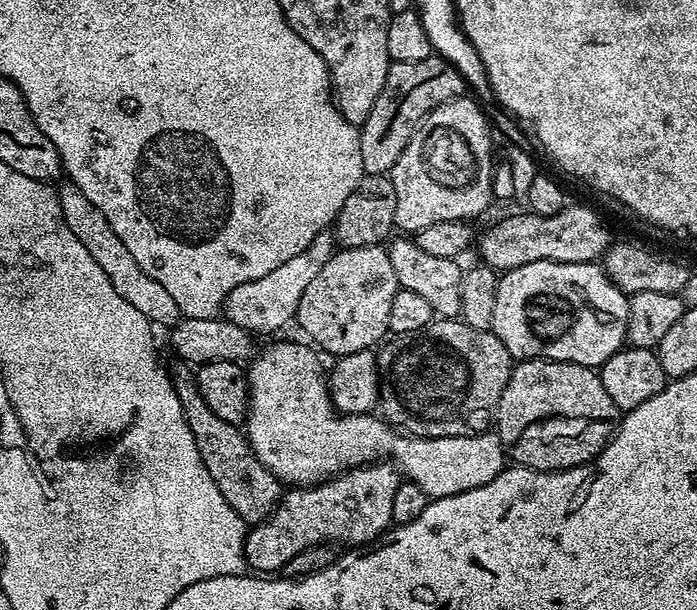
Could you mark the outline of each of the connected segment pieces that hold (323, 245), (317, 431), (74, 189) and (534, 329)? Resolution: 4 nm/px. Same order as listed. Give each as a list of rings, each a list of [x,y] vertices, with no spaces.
[[[331,231],[319,232],[310,246],[302,250],[302,254],[294,254],[290,262],[282,262],[270,274],[262,274],[254,282],[242,282],[242,286],[234,286],[234,290],[224,301],[223,311],[226,319],[234,322],[234,326],[242,326],[250,334],[256,332],[276,332],[279,328],[290,325],[296,319],[298,302],[302,302],[302,294],[306,286],[310,286],[311,280],[318,275],[318,270],[330,262],[334,251],[334,236]]]
[[[280,340],[261,352],[259,349],[246,368],[248,445],[285,485],[320,484],[350,468],[390,458],[411,483],[422,486],[428,497],[435,498],[486,486],[504,471],[506,453],[495,431],[479,432],[476,436],[409,436],[379,415],[350,416],[337,412],[328,393],[321,357],[315,347],[304,344]]]
[[[64,182],[64,185],[58,188],[58,195],[62,206],[62,218],[66,218],[66,226],[70,226],[74,238],[78,238],[78,242],[86,246],[90,258],[94,258],[94,262],[102,266],[106,278],[110,278],[110,286],[114,286],[114,290],[118,290],[118,294],[126,298],[130,306],[134,306],[134,310],[146,314],[146,318],[152,321],[153,325],[171,326],[181,319],[174,298],[170,298],[168,291],[160,283],[154,282],[154,278],[146,275],[142,266],[138,266],[138,262],[134,262],[134,254],[130,254],[130,250],[122,246],[122,238],[118,238],[118,234],[114,234],[114,226],[106,222],[106,214],[102,214],[102,210],[98,210],[96,205],[90,202],[90,198],[86,198],[86,194],[82,194],[82,190],[78,190],[78,186],[74,183]]]
[[[539,260],[526,266],[509,268],[500,276],[498,298],[494,302],[492,331],[513,358],[561,360],[599,369],[628,338],[629,293],[609,278],[599,263],[550,262]]]

